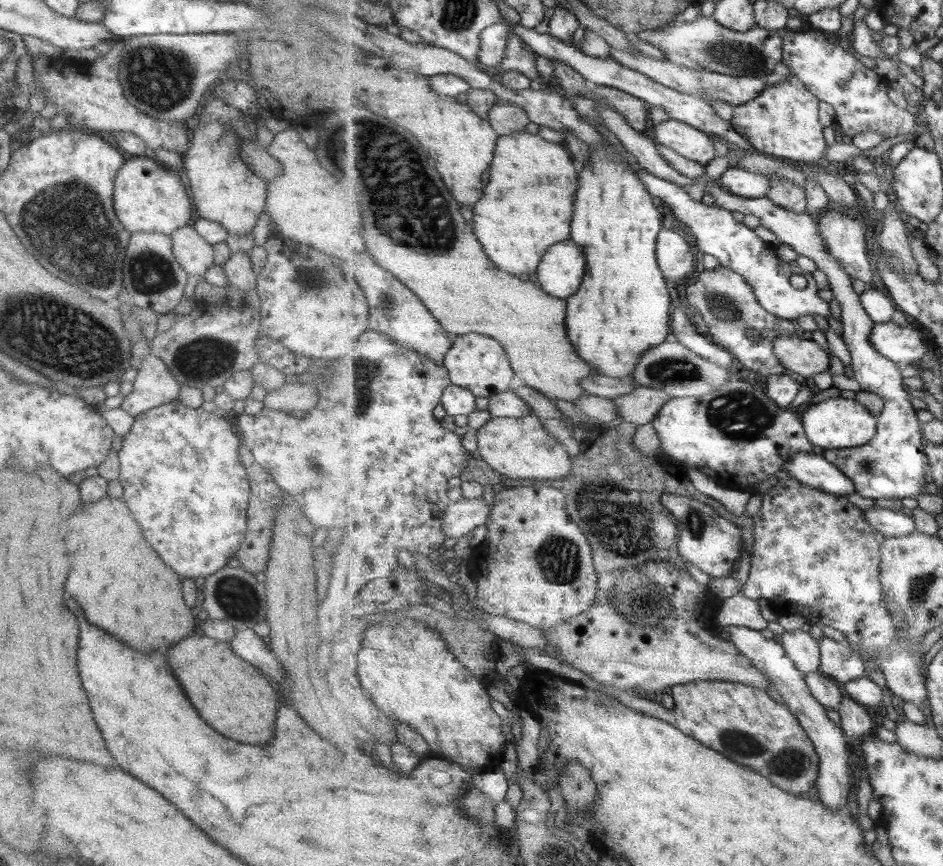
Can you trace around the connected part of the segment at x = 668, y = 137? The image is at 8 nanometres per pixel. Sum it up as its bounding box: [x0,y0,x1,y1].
[653,118,717,164]

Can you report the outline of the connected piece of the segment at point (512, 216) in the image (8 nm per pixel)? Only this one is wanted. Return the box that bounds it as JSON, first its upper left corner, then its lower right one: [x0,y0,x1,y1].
[476,130,581,277]

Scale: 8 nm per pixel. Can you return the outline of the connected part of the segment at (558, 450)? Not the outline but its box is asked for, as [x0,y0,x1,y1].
[479,414,574,480]

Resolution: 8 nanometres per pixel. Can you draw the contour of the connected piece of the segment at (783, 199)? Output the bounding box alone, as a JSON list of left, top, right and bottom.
[768,175,809,214]

